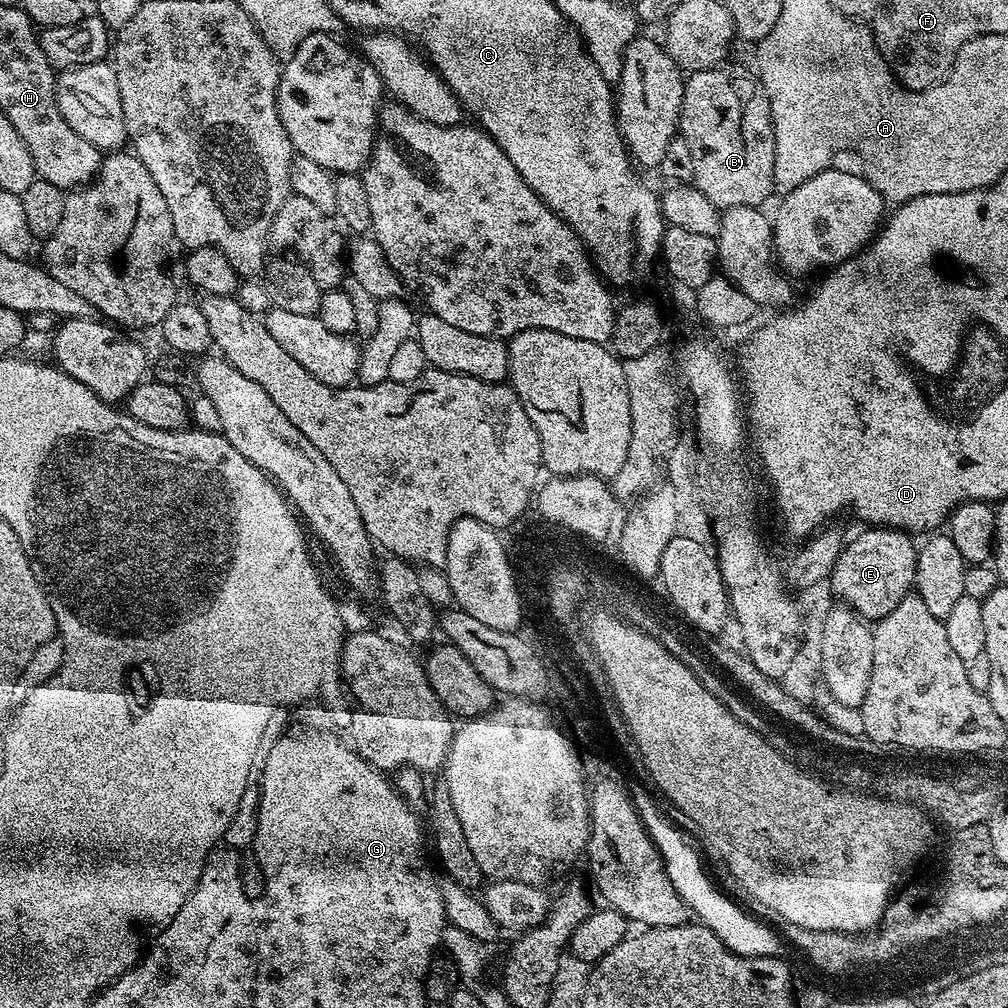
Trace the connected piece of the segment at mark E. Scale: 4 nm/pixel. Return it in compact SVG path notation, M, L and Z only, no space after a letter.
M868 526L856 537L849 539L842 551L838 562L832 571L830 587L837 596L837 601L843 602L847 607L852 608L859 616L864 617L869 622L875 622L886 618L902 598L906 598L913 591L916 582L916 553L917 545L912 545L913 537L907 532L902 532L898 528L882 528L879 526Z

